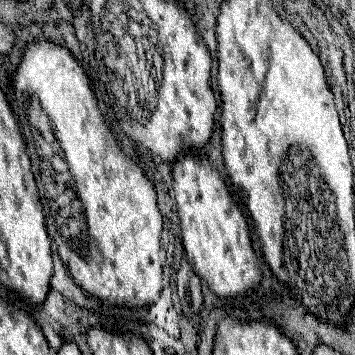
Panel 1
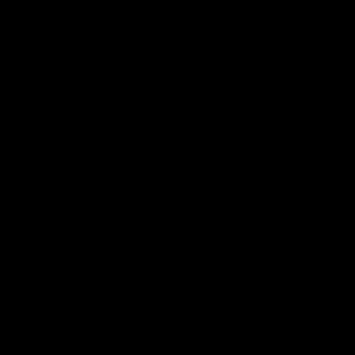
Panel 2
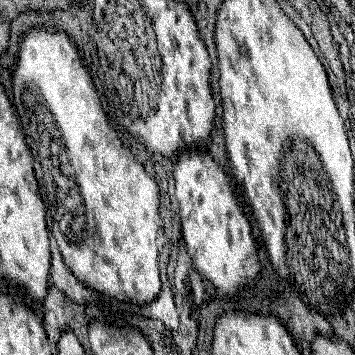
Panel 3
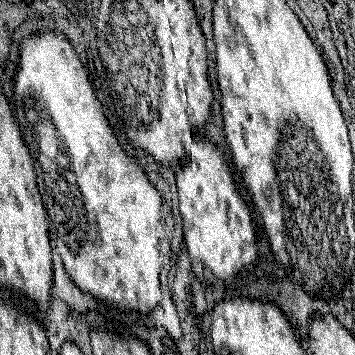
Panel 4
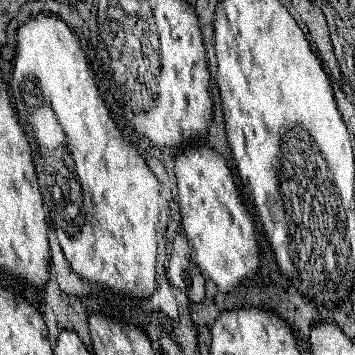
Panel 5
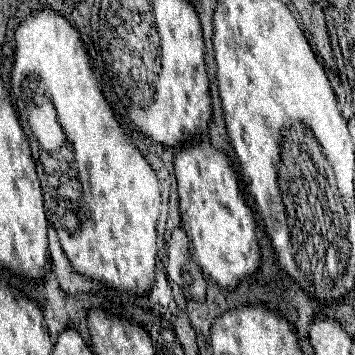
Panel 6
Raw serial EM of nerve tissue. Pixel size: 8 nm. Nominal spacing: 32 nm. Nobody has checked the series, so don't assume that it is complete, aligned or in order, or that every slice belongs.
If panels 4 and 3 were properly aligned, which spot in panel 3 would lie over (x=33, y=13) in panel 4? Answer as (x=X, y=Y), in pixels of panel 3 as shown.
(x=31, y=1)

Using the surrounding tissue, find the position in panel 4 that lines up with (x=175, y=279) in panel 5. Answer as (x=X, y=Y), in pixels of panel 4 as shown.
(x=177, y=291)

